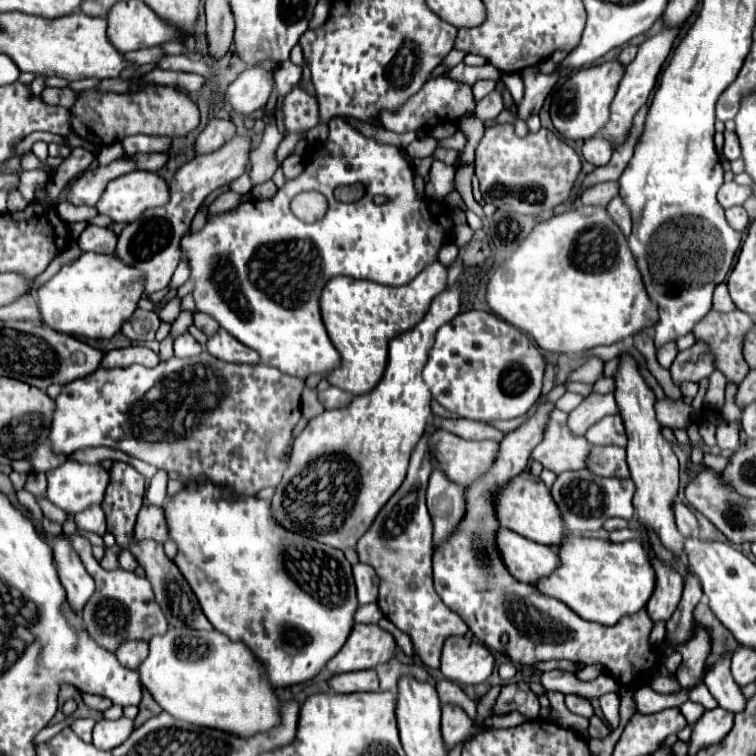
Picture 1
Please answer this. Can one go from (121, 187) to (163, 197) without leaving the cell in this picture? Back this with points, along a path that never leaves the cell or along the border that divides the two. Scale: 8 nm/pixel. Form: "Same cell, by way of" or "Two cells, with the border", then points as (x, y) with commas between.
Same cell, by way of (142, 193)

